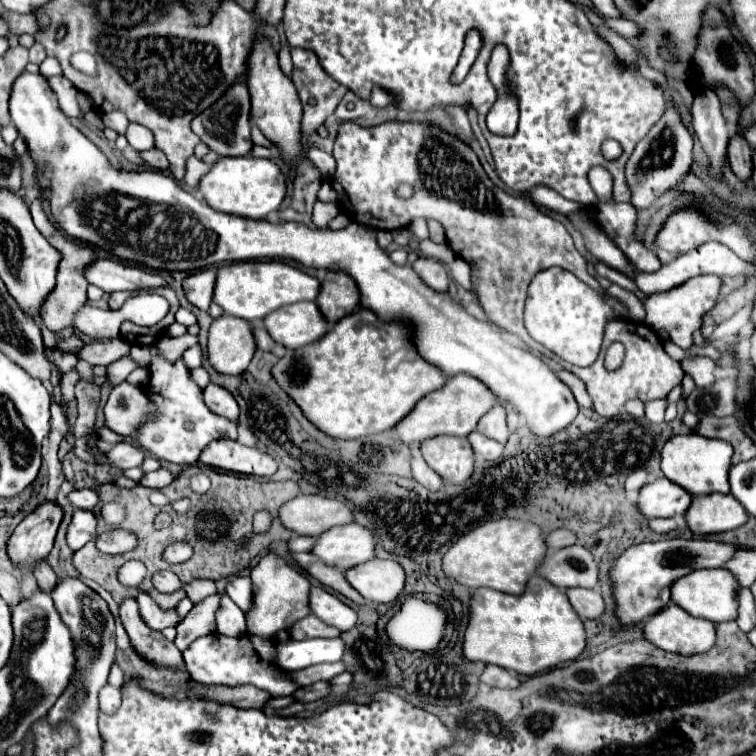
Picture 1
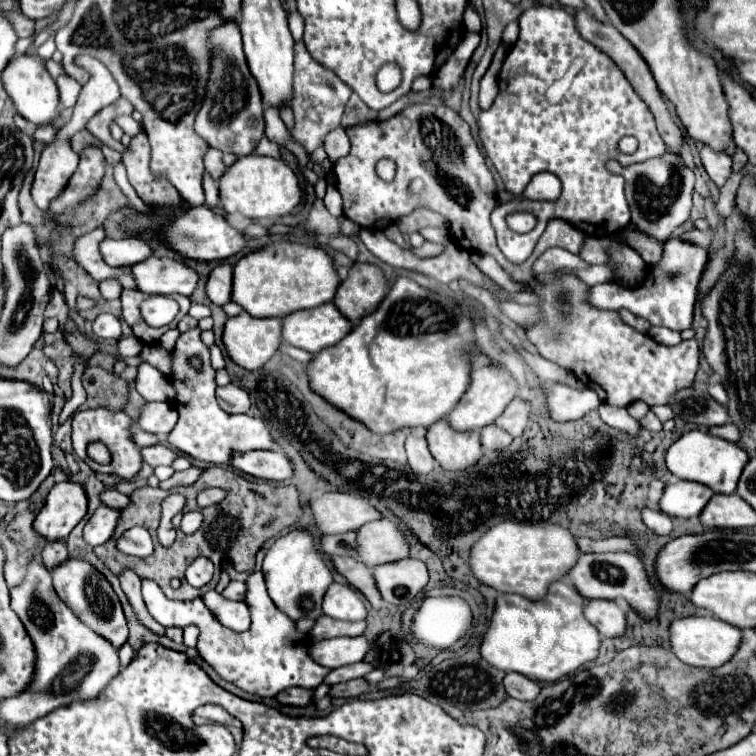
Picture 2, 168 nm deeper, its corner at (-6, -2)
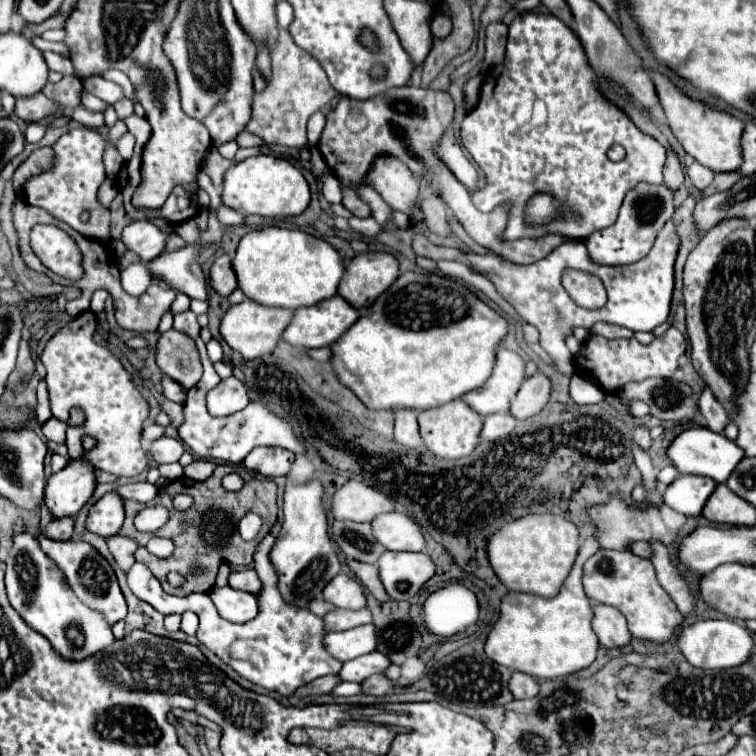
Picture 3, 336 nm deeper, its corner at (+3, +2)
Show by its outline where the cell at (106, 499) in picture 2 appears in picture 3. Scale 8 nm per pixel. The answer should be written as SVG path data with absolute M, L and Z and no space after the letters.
M133 482L133 484L125 484L125 486L119 486L117 492L125 498L131 498L131 500L137 500L137 502L151 502L155 496L157 496L157 486L149 484L149 482Z

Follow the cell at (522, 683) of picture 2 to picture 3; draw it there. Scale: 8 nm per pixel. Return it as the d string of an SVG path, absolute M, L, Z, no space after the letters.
M513 672L509 680L509 690L513 692L515 698L533 698L539 692L539 682L523 672Z

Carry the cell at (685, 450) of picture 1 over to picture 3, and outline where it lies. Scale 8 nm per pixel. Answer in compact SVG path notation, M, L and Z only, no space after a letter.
M689 428L685 432L681 432L673 444L667 450L671 462L677 466L677 470L681 474L697 474L697 476L709 476L715 482L725 482L729 478L729 474L735 470L735 466L741 462L741 458L745 456L743 450L731 442L729 438L725 438L725 434L717 434L711 432L709 428Z

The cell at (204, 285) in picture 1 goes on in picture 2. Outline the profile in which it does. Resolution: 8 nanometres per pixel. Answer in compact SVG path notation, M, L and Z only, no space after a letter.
M220 264L208 276L206 296L210 298L212 304L224 306L226 302L230 302L230 292L232 292L232 266Z

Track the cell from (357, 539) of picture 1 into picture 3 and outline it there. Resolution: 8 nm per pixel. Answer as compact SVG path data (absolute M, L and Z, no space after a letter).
M389 512L373 520L373 536L395 552L423 552L425 538L421 528L401 512Z

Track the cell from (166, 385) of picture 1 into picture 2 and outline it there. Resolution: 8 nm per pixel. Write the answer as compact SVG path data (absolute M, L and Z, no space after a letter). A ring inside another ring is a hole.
M194 328L190 332L184 332L176 348L170 352L172 358L172 372L170 372L170 382L176 388L176 410L178 410L178 424L176 428L168 434L166 442L190 458L204 460L208 464L226 464L230 460L230 454L240 450L270 450L272 438L270 432L266 430L266 424L260 418L250 418L250 416L232 416L226 414L214 396L216 384L214 384L214 368L210 366L210 352L200 340L200 328ZM190 356L198 356L202 368L194 368L190 364Z

